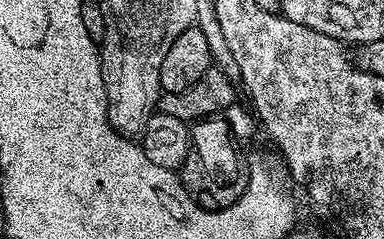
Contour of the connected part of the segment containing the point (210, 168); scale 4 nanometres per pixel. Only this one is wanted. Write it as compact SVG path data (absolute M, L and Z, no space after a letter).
M224 116L203 117L191 129L191 148L185 164L179 170L181 184L199 205L228 207L239 200L249 182L247 165L241 162L238 142Z

